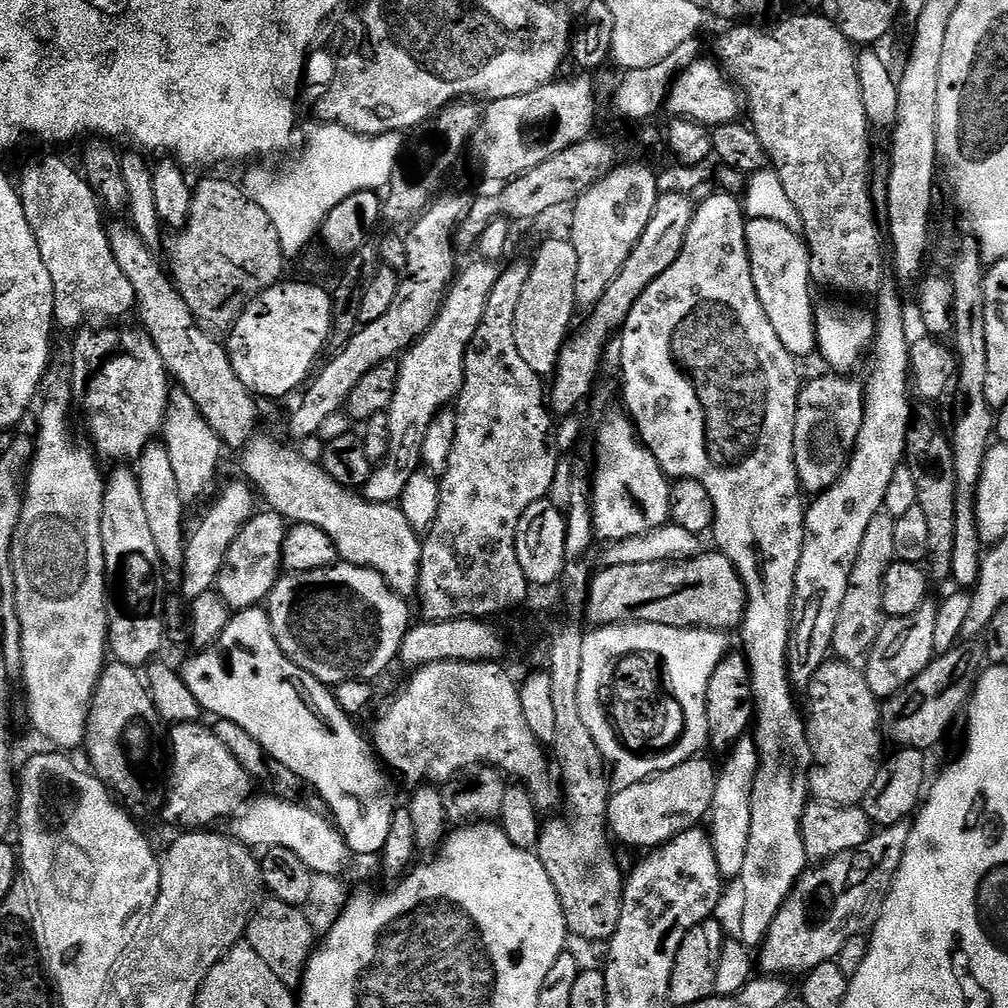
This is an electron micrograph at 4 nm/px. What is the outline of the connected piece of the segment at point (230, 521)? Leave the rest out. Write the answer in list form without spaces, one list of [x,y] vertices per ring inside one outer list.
[[[241,482],[241,484],[228,484],[224,489],[219,489],[220,497],[213,502],[208,513],[200,520],[200,525],[196,529],[191,529],[184,545],[184,566],[179,569],[180,588],[179,595],[193,601],[202,598],[202,594],[215,589],[222,566],[226,562],[226,554],[230,546],[234,546],[234,538],[250,522],[250,518],[258,511],[258,496],[251,484]]]

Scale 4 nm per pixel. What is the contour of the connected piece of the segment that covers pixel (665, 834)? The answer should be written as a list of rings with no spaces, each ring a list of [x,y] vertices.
[[[704,759],[687,760],[657,776],[626,786],[626,790],[612,792],[608,797],[607,819],[611,835],[632,848],[655,850],[678,834],[697,827],[700,819],[711,813],[718,775],[717,765]]]

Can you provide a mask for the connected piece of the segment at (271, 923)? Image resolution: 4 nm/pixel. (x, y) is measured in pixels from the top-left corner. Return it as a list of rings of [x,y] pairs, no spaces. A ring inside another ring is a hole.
[[[273,896],[263,899],[257,905],[256,911],[248,920],[244,938],[281,982],[291,988],[297,987],[303,980],[305,966],[318,942],[318,935],[310,926],[305,911]]]

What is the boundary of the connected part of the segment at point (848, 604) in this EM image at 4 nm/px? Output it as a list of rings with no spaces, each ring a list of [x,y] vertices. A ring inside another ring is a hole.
[[[881,514],[874,518],[874,522],[870,522],[870,527],[866,530],[866,538],[862,538],[862,550],[858,550],[858,558],[850,574],[846,598],[842,598],[842,610],[838,610],[832,652],[839,659],[856,662],[859,661],[859,656],[860,659],[867,657],[872,651],[872,644],[878,638],[880,627],[886,622],[882,606],[882,578],[886,578],[886,570],[895,560],[894,519],[887,514]]]

